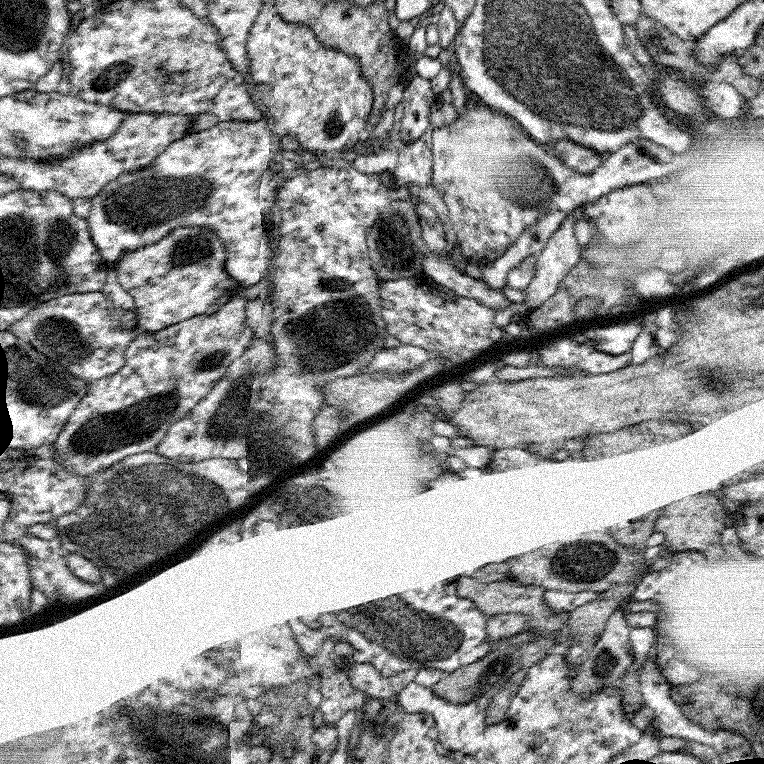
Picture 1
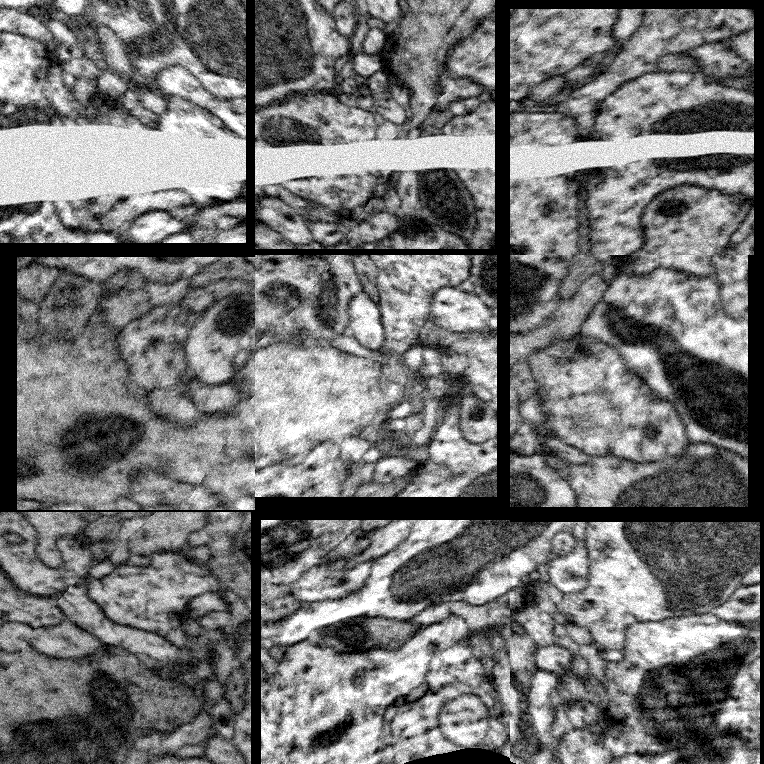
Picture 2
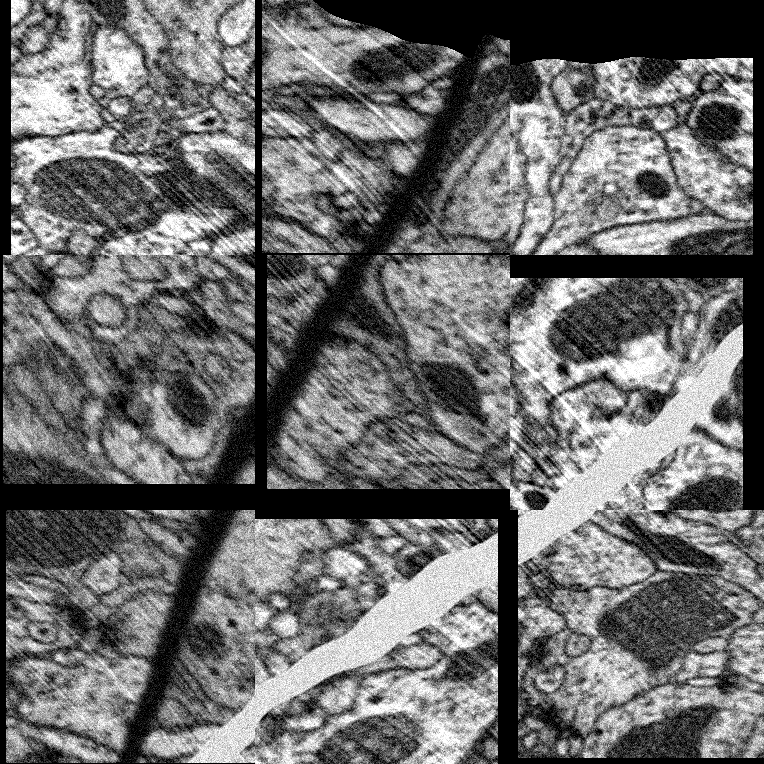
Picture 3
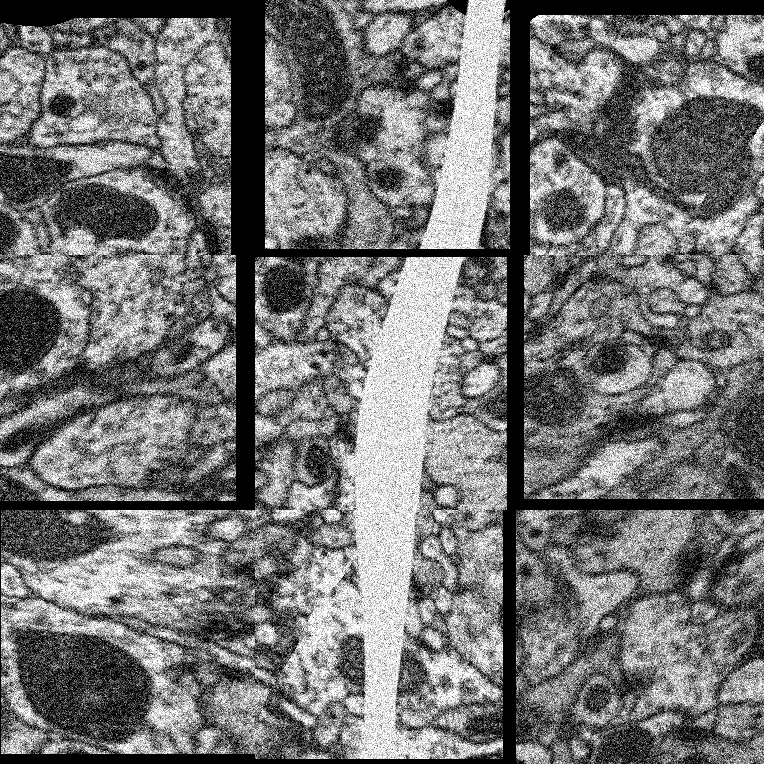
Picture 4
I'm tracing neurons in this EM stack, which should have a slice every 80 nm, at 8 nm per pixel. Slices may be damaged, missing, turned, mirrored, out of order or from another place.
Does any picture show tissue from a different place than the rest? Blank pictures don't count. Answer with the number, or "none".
none

